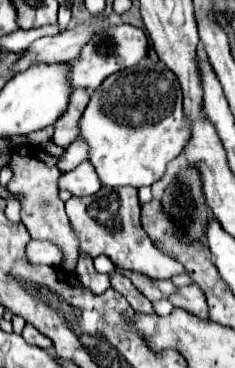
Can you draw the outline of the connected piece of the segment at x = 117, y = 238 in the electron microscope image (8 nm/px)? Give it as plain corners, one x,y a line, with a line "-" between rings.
101,188
93,196
85,198
69,198
65,202
67,216
71,220
71,228
79,238
79,254
83,256
99,256
105,254
115,266
143,274
151,280
171,280
173,276
187,274
181,262
167,256
149,240
139,222
139,198
137,188

